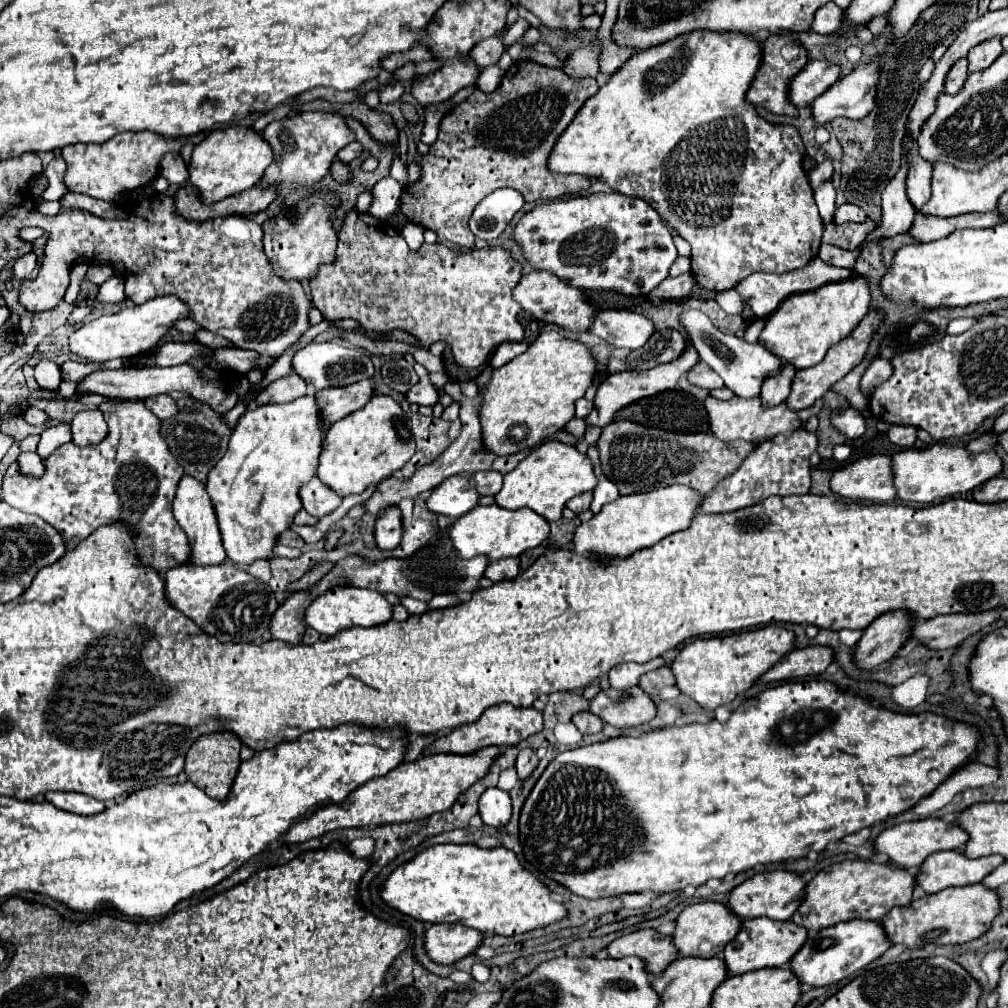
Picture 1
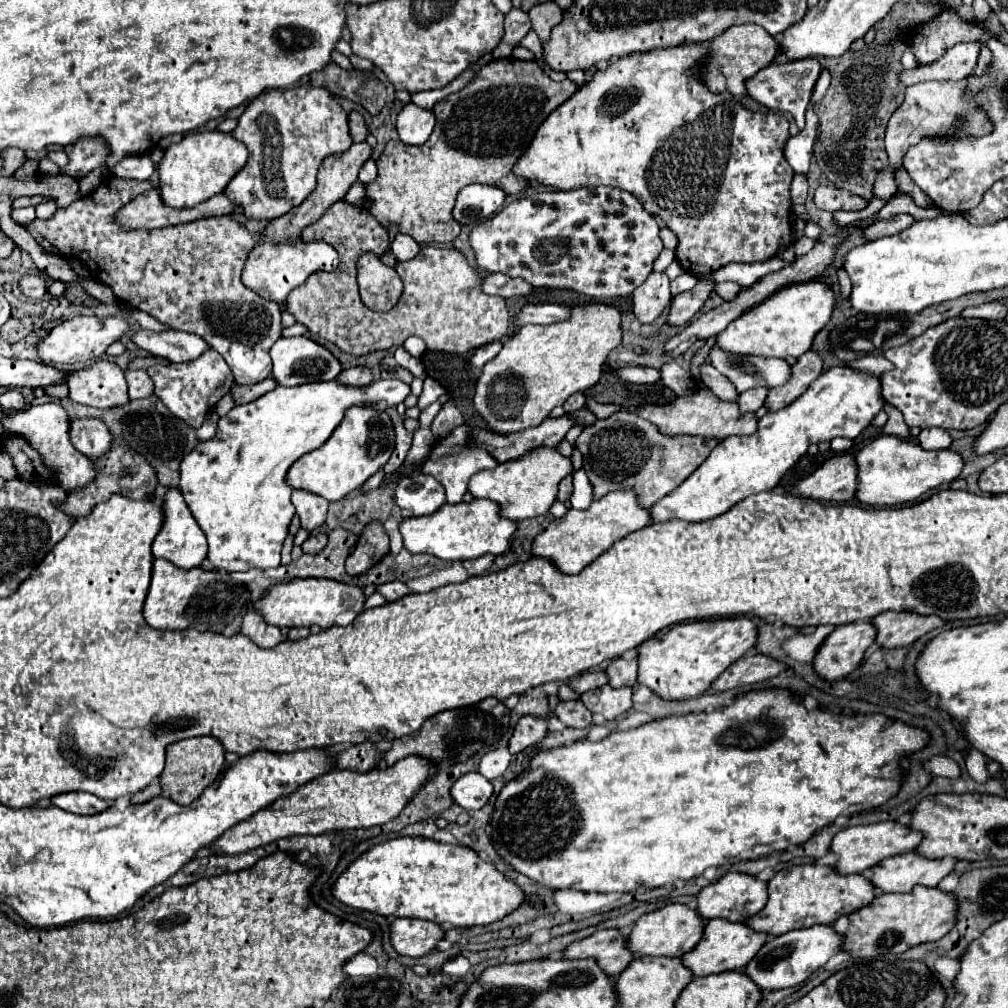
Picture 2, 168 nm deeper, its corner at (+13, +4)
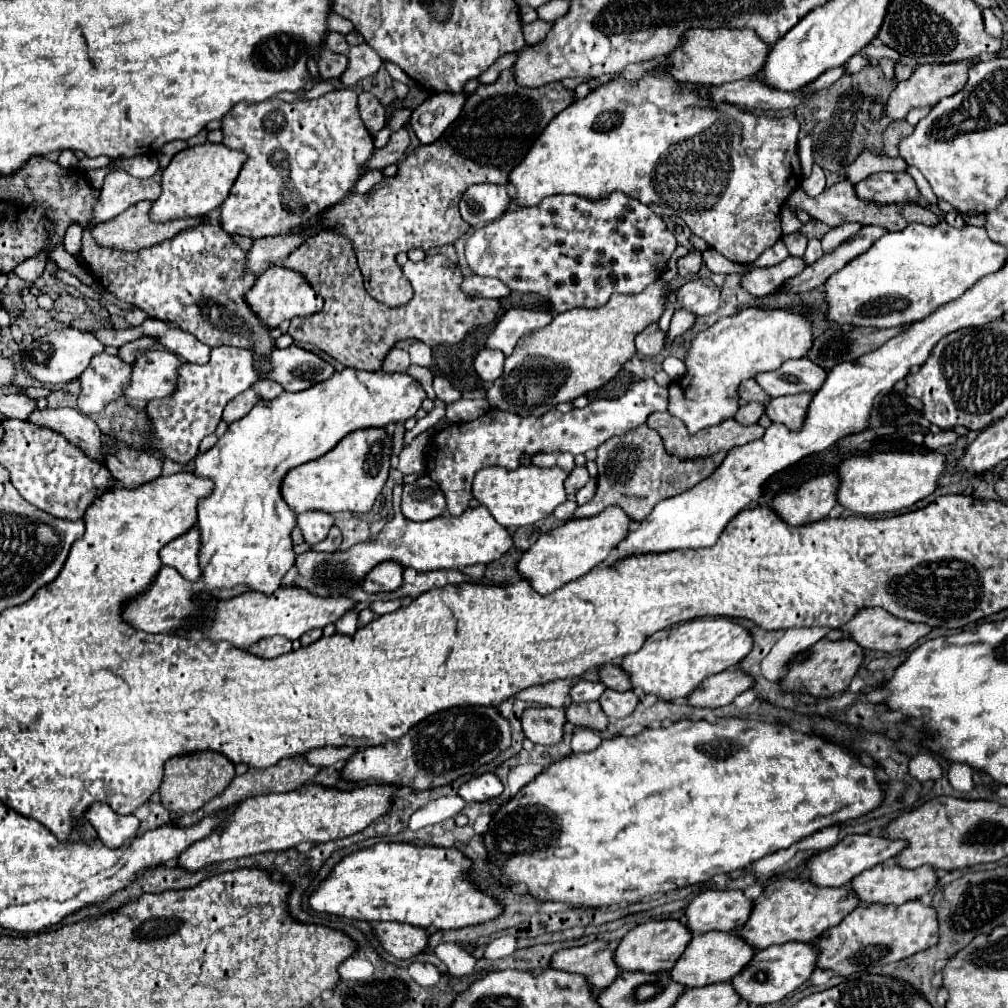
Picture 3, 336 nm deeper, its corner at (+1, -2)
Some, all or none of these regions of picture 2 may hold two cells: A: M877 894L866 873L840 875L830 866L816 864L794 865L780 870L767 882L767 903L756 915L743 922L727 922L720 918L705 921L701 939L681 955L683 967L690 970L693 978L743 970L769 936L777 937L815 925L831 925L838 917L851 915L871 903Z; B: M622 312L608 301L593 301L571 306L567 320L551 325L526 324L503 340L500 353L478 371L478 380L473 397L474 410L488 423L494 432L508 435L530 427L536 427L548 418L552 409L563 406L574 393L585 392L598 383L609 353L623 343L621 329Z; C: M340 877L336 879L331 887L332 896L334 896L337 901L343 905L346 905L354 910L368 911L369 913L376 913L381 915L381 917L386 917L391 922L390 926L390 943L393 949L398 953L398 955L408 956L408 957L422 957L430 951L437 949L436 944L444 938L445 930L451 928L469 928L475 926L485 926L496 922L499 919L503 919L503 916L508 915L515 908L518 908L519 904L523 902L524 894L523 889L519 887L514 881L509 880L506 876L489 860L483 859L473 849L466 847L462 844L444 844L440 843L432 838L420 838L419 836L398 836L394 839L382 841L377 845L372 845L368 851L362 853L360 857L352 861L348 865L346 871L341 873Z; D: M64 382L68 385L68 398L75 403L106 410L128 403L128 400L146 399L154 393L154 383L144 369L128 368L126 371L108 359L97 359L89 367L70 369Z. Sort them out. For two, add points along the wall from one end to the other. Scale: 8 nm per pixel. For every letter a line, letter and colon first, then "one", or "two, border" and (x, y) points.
A: two, border (742, 923), (757, 933), (764, 933), (767, 937)
B: one
C: two, border (390, 920), (398, 917), (419, 918), (434, 922), (444, 930)
D: two, border (124, 371), (123, 374), (127, 387), (126, 394), (129, 399)

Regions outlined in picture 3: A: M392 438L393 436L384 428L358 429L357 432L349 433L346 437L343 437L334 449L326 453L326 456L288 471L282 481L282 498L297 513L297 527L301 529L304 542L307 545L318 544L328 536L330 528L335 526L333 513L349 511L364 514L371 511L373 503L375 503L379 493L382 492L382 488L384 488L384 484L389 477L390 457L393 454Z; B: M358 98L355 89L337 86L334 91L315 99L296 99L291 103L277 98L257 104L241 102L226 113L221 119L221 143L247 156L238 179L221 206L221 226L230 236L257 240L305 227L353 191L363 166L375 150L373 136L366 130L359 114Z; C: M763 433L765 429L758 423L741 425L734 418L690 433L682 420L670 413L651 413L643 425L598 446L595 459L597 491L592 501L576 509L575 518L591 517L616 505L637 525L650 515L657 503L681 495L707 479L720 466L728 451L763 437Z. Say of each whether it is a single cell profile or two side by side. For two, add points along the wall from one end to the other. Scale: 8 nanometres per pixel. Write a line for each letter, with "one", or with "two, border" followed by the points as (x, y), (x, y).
A: two, border (297, 514), (309, 510), (325, 511), (331, 514)
B: one
C: two, border (647, 422), (659, 435), (663, 446), (680, 457), (707, 456), (720, 449), (727, 451)

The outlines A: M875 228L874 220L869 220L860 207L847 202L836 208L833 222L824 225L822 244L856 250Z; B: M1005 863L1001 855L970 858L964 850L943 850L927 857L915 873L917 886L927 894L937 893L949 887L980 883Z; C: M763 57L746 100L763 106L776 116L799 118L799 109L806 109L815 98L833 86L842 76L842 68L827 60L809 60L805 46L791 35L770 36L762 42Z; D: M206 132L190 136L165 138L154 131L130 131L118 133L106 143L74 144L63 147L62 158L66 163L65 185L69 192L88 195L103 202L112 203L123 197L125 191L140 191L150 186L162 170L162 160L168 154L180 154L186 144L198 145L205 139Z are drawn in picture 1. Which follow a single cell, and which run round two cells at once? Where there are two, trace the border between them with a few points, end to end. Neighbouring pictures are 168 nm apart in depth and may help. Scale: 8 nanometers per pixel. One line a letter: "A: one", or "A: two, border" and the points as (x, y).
A: two, border (867, 219), (856, 223), (844, 222), (836, 224), (833, 222)
B: one
C: two, border (810, 60), (790, 81), (788, 87), (790, 100), (799, 108)
D: one

